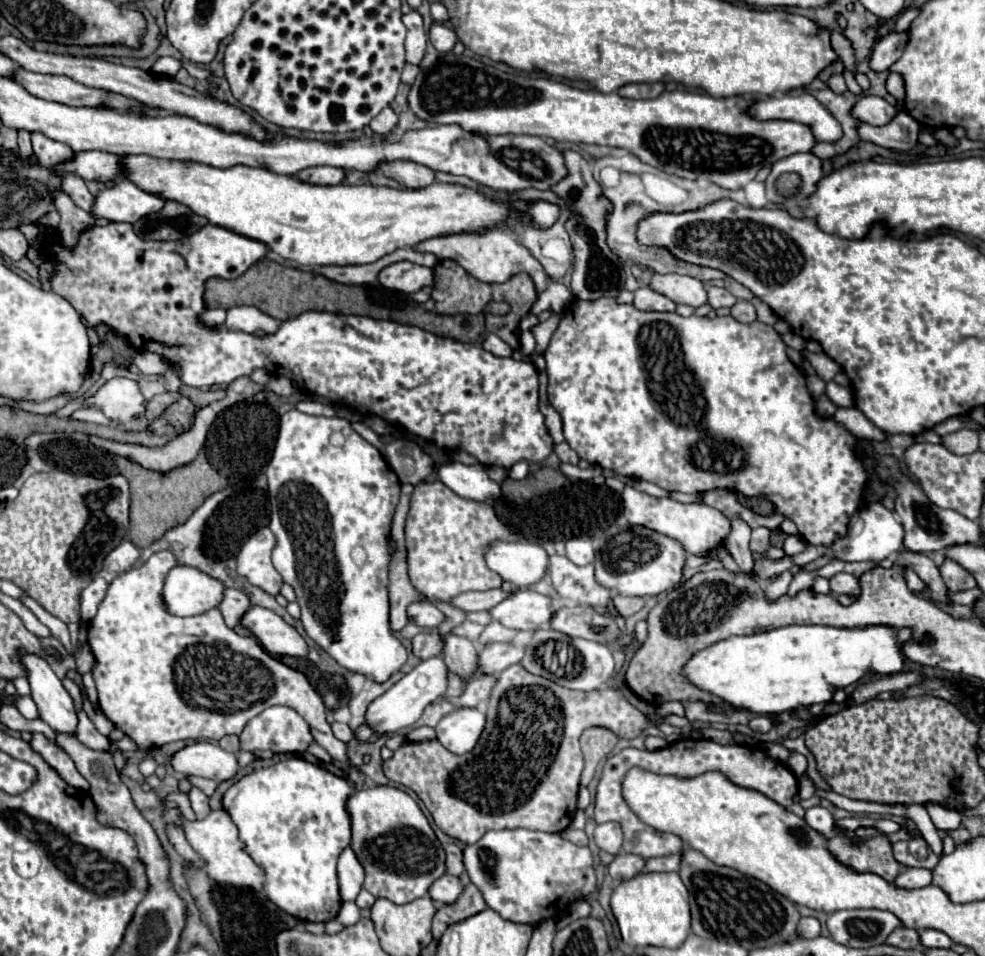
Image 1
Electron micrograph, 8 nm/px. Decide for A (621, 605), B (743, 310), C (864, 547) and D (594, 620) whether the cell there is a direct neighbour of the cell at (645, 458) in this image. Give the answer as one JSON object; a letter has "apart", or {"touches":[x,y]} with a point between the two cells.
{"A":"apart","B":{"touches":[741,321]},"C":{"touches":[847,526]},"D":"apart"}

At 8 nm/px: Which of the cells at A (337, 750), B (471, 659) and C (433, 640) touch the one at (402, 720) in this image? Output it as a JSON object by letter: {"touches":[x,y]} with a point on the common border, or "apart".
{"A":"apart","B":{"touches":[444,662]},"C":{"touches":[429,657]}}

